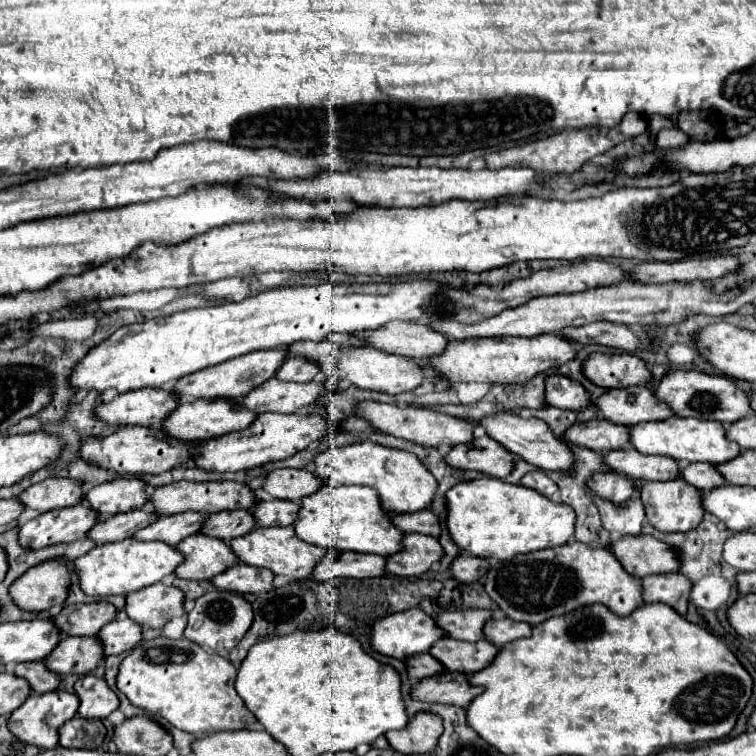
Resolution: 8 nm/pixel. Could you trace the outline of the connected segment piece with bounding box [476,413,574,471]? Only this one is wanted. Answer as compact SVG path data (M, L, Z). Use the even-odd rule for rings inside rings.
M496 413L496 415L486 415L476 423L480 427L484 427L486 435L490 435L502 447L516 453L524 461L536 465L538 469L544 469L544 471L568 471L574 465L572 451L540 419L534 419L534 417L524 419L524 417L514 415L514 413Z

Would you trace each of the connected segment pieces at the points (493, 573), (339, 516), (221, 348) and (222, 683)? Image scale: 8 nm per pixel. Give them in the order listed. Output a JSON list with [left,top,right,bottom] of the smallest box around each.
[[486,541,642,625],[292,485,402,557],[70,279,446,393],[116,637,256,735]]

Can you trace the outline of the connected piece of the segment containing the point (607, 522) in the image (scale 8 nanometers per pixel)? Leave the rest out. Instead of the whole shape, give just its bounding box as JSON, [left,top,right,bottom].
[594,499,644,535]

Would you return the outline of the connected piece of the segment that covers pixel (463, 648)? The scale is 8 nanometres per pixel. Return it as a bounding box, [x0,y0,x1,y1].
[428,637,498,675]

